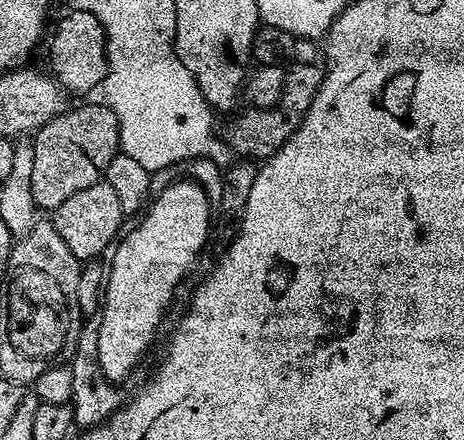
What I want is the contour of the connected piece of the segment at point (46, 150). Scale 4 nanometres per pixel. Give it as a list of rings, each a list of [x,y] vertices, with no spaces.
[[[98,102],[72,108],[38,128],[31,140],[35,154],[31,194],[35,194],[35,202],[41,210],[63,206],[71,194],[101,182],[111,158],[119,151],[119,122],[108,104]]]

